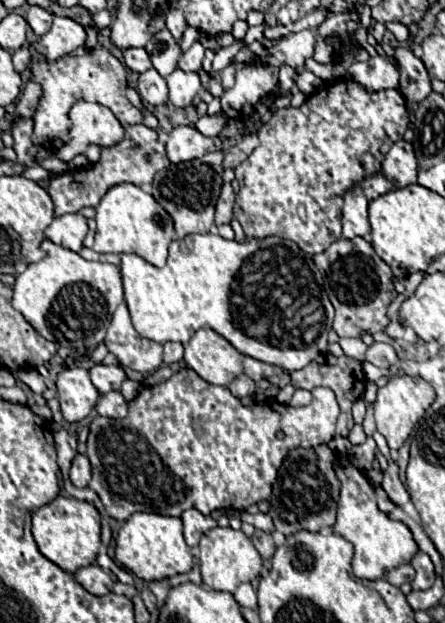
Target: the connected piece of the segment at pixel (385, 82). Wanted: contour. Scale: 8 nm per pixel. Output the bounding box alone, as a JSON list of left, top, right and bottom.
[346,56,398,92]

